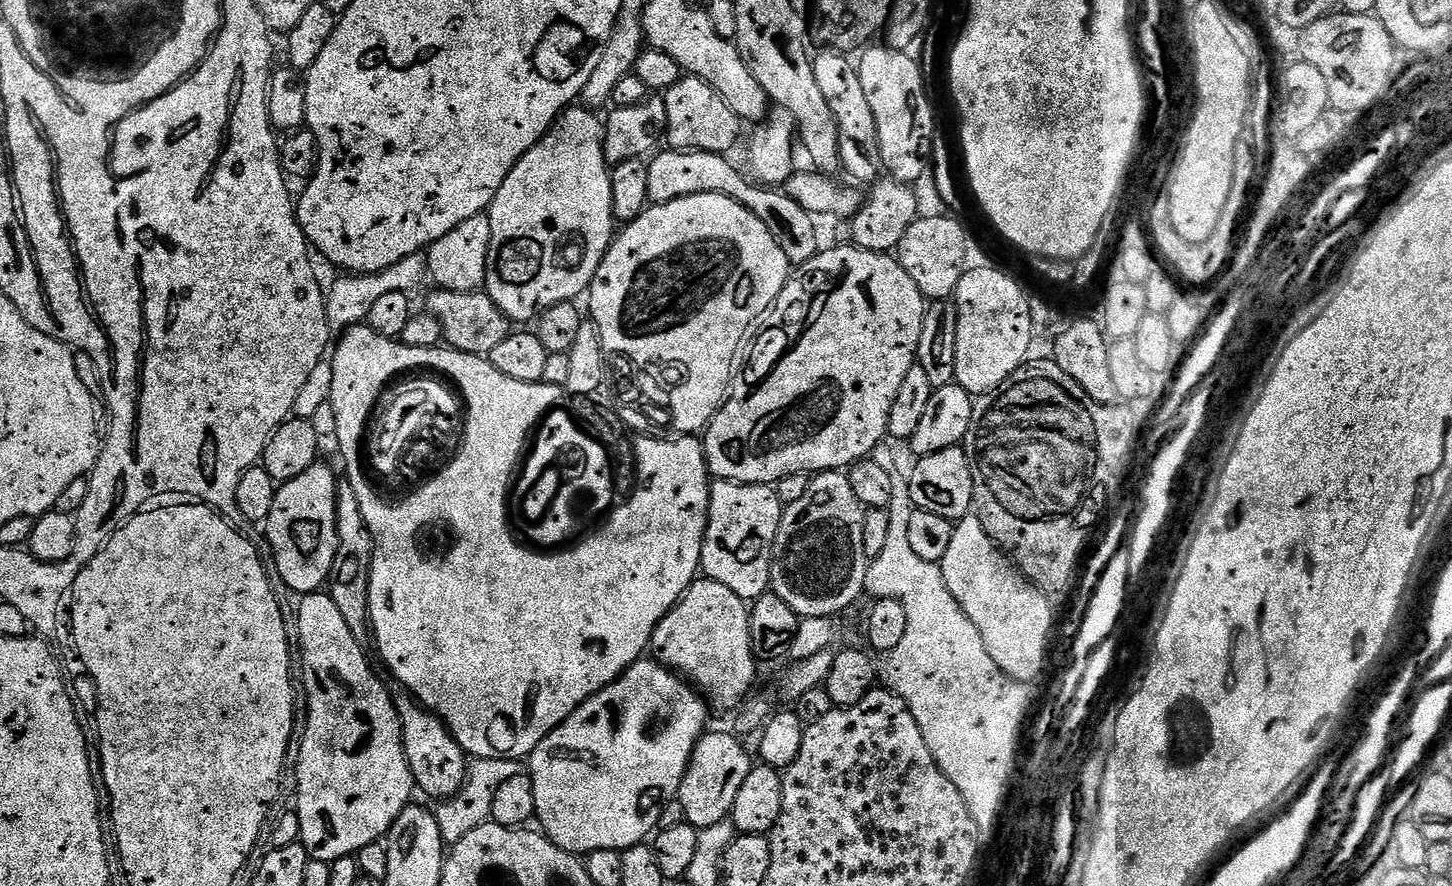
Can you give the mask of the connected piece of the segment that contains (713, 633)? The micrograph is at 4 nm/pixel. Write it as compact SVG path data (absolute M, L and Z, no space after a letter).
M697 578L654 630L651 651L665 668L689 685L697 684L699 695L714 707L739 709L753 691L758 665L750 642L749 611L749 605L722 582Z

